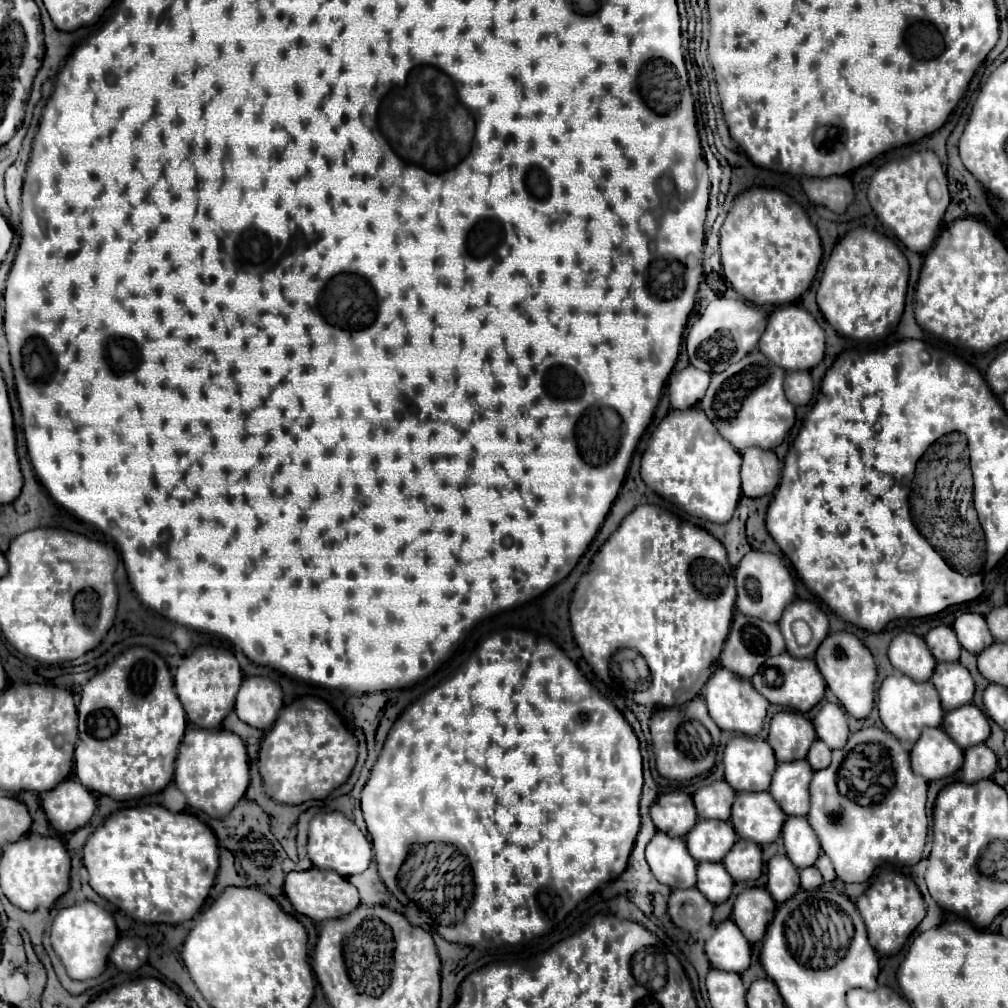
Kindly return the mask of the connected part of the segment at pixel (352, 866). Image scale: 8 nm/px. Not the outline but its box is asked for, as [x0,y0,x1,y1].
[308,813,372,877]

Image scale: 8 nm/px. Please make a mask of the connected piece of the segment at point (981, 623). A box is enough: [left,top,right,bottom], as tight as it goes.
[954,613,994,653]

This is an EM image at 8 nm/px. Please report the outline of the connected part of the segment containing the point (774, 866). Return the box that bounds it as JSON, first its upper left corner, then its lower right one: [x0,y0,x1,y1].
[768,855,800,905]

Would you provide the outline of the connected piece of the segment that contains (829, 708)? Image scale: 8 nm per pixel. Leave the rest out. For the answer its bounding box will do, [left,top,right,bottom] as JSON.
[814,703,848,749]

